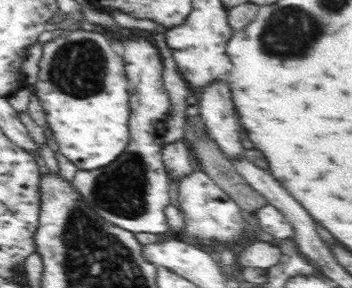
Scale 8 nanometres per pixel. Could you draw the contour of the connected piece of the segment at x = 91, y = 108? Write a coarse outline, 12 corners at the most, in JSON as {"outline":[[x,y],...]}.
{"outline":[[56,33],[36,90],[61,155],[113,163],[128,77],[111,38]]}

